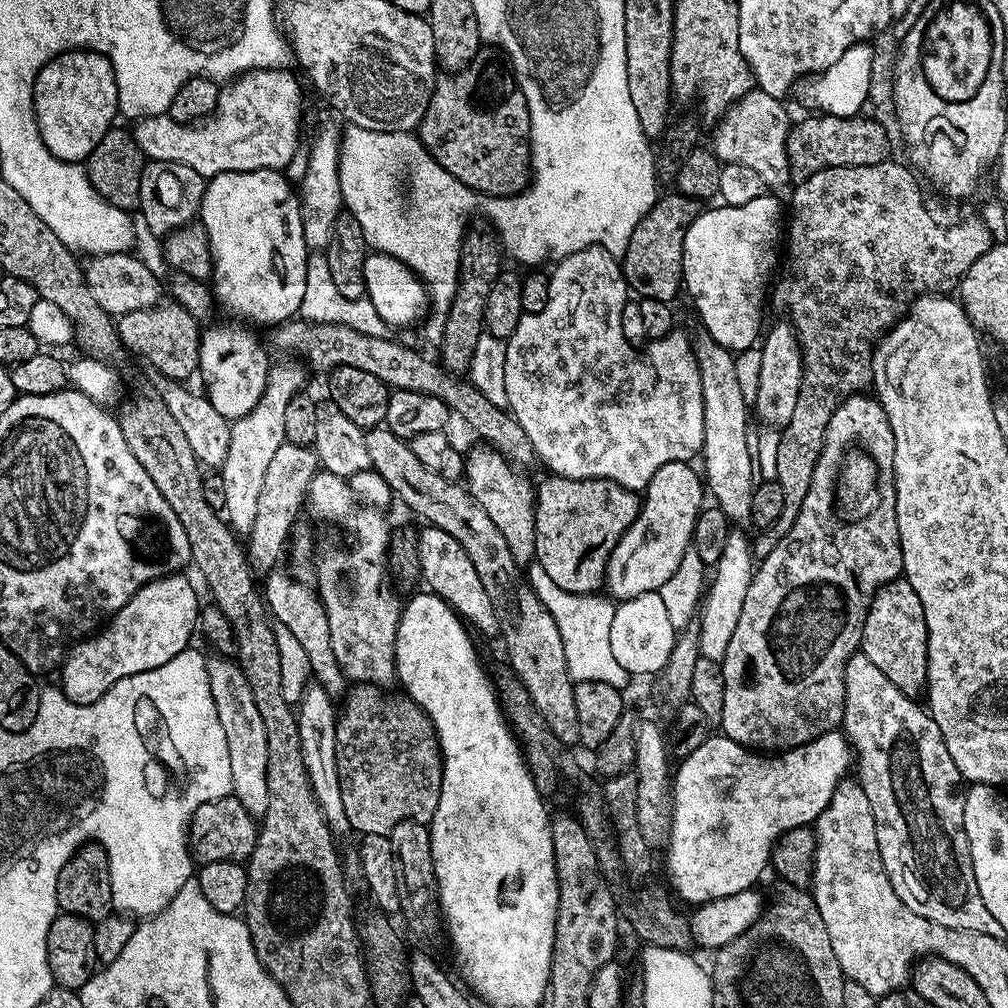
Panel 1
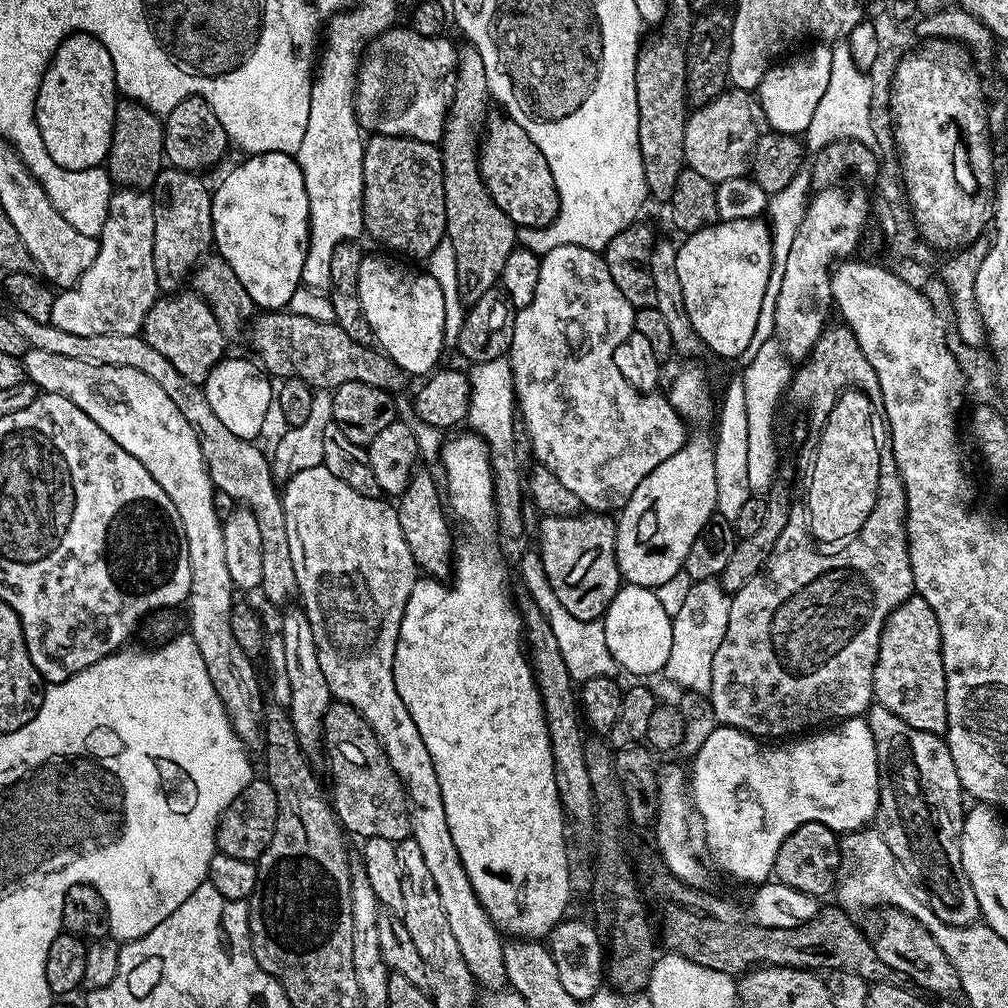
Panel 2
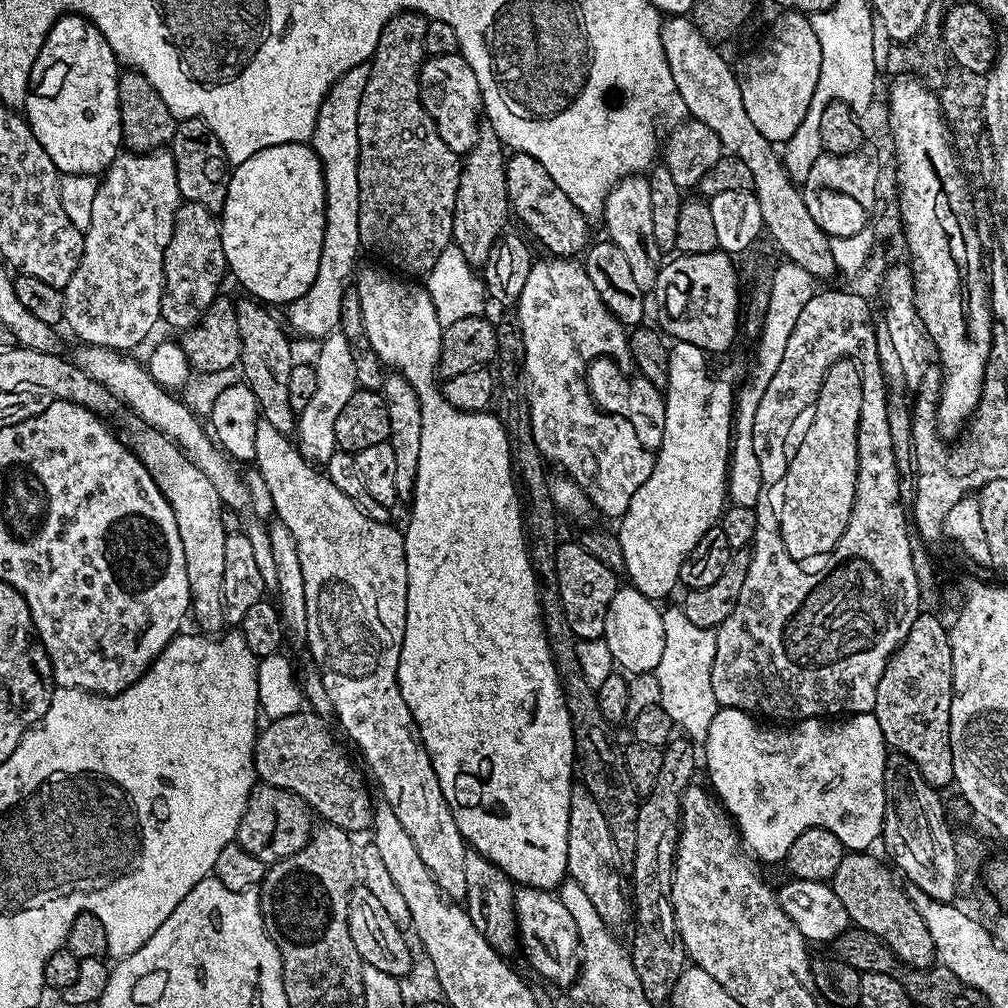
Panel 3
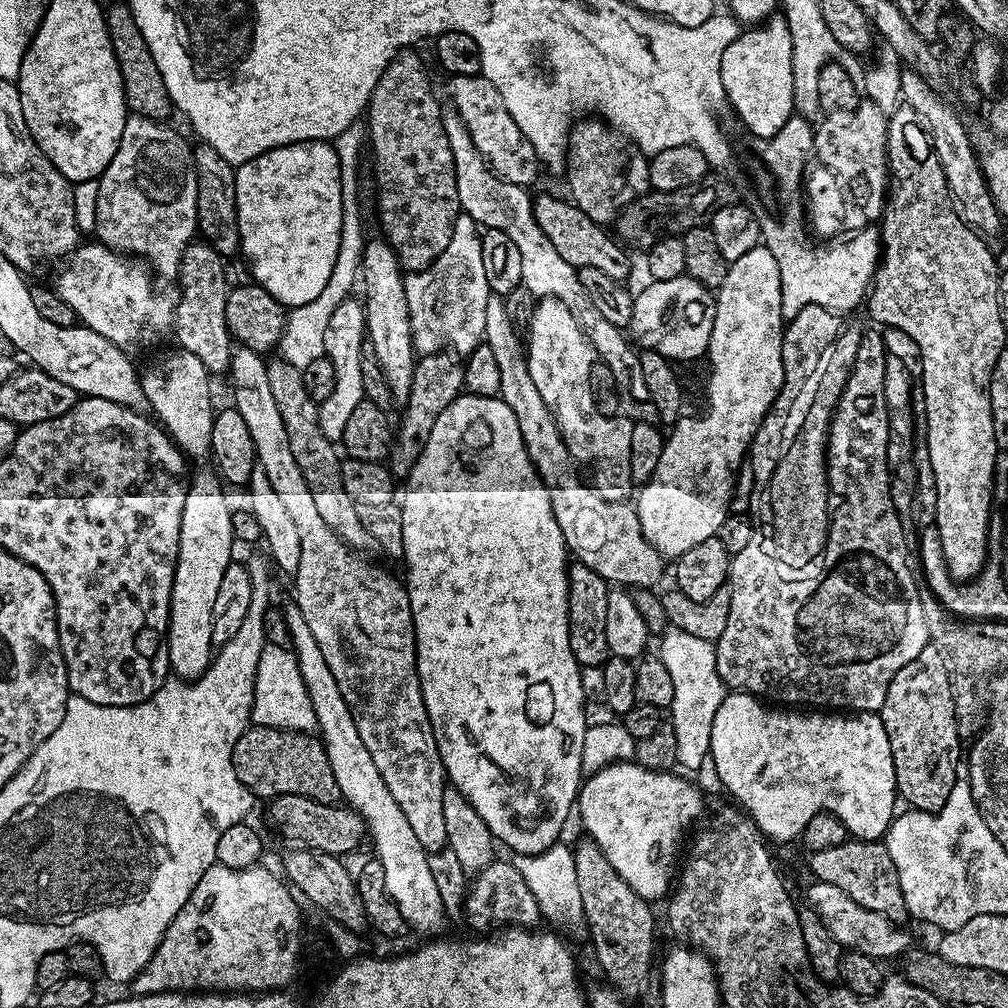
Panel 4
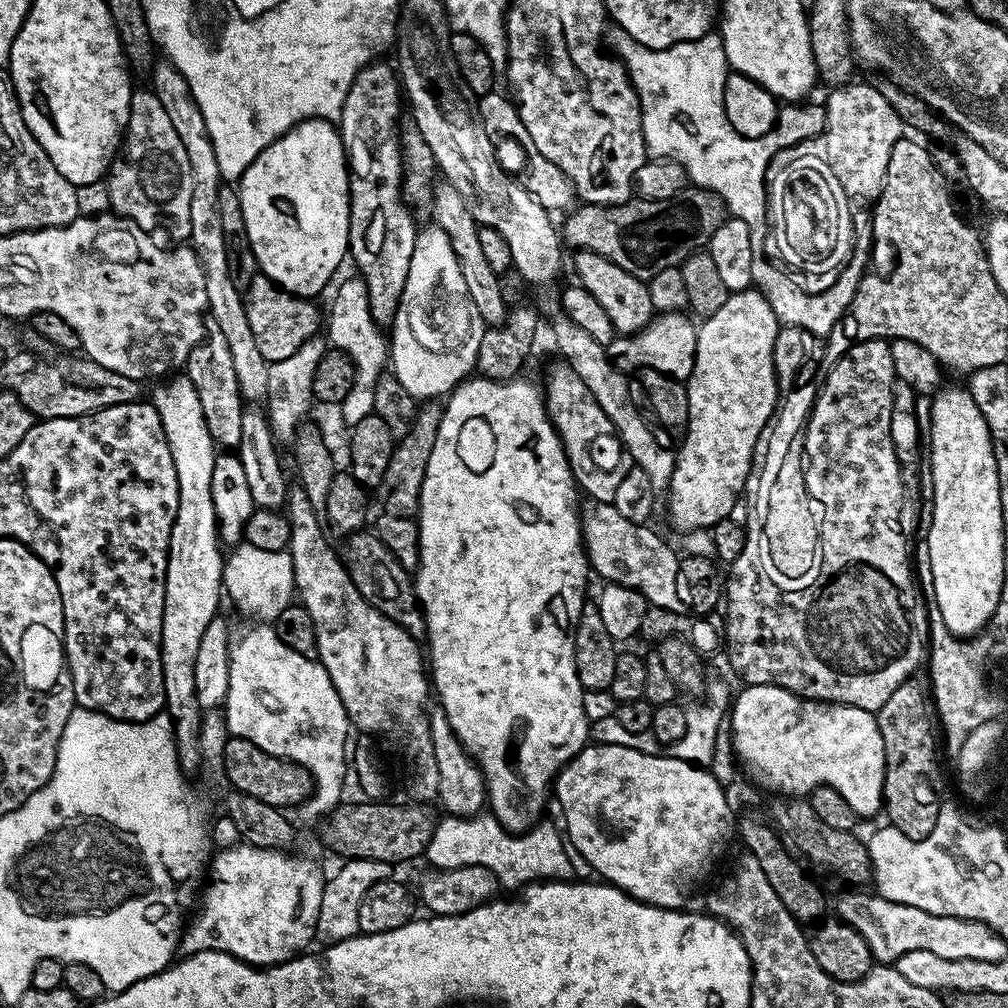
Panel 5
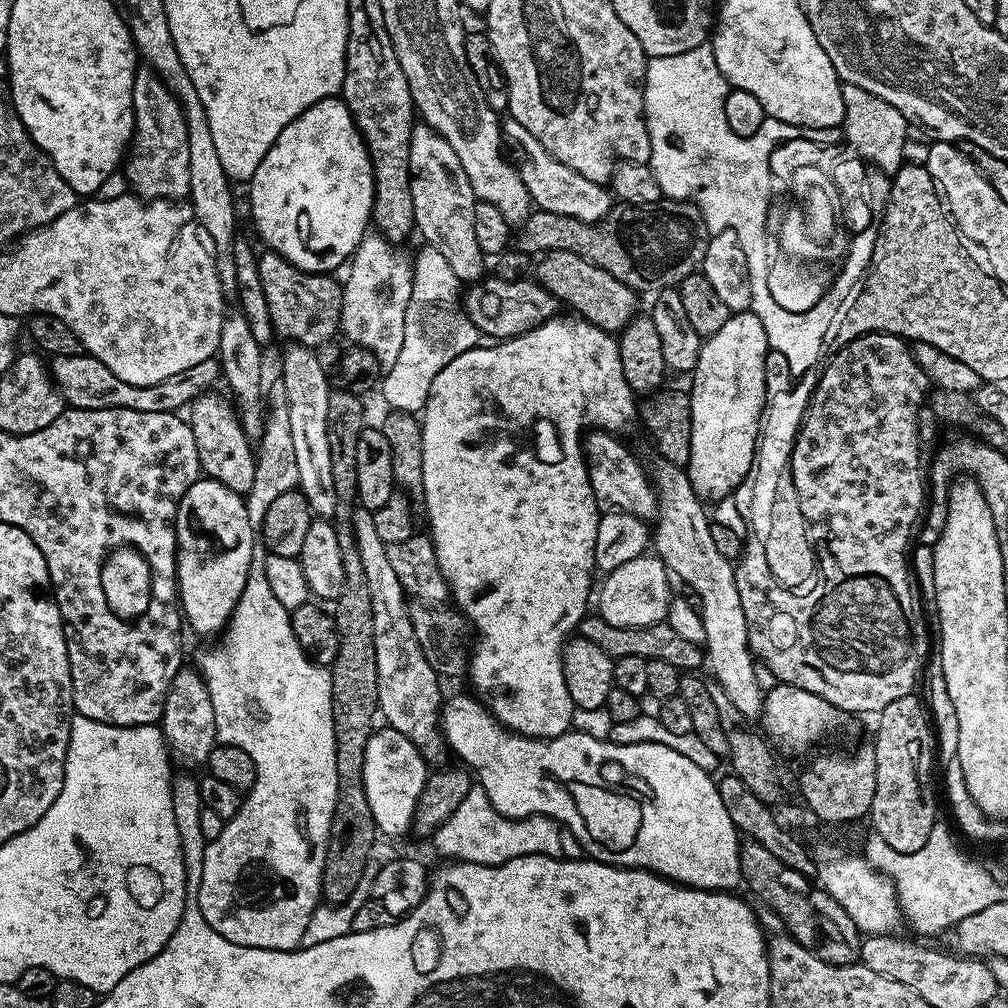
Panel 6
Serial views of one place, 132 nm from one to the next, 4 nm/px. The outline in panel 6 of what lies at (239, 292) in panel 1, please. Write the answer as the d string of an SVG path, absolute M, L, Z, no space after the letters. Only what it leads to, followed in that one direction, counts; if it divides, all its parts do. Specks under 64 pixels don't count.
M331 96L322 102L314 102L314 106L310 106L302 114L298 114L298 118L294 118L294 122L290 122L290 126L286 126L282 130L282 134L278 134L274 146L270 146L270 150L266 150L266 158L262 158L262 162L258 162L258 170L254 170L252 179L247 181L246 188L248 188L248 208L252 211L252 224L256 227L257 234L268 243L265 245L271 251L282 254L282 258L286 258L286 262L298 266L298 270L303 272L335 273L337 271L335 268L340 263L343 265L351 257L369 231L372 203L374 202L372 163L360 131L357 130L356 123L352 120L350 110L345 106L343 99Z

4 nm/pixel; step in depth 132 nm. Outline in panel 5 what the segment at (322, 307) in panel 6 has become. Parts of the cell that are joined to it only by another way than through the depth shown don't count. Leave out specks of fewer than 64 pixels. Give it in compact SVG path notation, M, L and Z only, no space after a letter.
M257 274L254 282L243 292L246 306L246 319L250 321L250 331L254 333L254 343L269 364L290 358L298 346L317 335L322 328L322 312L315 308L313 301L306 296L295 296L263 274Z

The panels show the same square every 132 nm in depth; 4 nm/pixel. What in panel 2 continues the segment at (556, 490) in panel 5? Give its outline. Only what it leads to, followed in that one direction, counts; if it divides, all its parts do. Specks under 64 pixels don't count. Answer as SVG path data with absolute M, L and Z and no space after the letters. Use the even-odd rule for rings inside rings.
M365 255L362 266L358 266L358 298L375 343L404 373L424 378L439 365L436 363L444 352L446 335L446 305L442 288L431 272L415 272L384 256ZM467 435L446 441L440 460L448 475L447 507L477 536L455 549L452 585L440 578L420 578L410 590L394 654L394 686L398 686L398 698L406 702L422 742L430 750L430 762L434 762L434 774L438 774L442 790L442 806L446 806L446 826L450 826L454 850L462 858L474 894L501 933L539 941L565 919L564 911L572 896L568 848L564 845L566 817L560 805L542 698L522 639L524 621L519 607L508 597L504 556L491 540L492 531L498 528L492 457L482 437Z

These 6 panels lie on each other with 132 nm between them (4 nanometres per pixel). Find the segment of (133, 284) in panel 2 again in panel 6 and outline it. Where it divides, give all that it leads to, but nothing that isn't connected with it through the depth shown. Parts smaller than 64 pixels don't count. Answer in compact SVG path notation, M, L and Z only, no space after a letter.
M140 66L136 69L130 111L133 122L130 129L130 151L122 168L129 189L145 202L183 201L190 190L190 142L184 111L174 93L150 67Z

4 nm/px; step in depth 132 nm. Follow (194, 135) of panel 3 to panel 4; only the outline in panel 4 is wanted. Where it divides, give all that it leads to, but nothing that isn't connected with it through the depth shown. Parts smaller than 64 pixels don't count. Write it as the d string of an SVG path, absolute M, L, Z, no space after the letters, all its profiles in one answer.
M203 142L197 143L197 145L192 148L192 161L198 182L198 198L196 199L198 232L203 243L211 246L220 256L231 258L232 255L240 252L240 231L236 221L236 168L230 162L226 162L226 158L222 158L222 154L218 154L218 150L214 150L214 146Z

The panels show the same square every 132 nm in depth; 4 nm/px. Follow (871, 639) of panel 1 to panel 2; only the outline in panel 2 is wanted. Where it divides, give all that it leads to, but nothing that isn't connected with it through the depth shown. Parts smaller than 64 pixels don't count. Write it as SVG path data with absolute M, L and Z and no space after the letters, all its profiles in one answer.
M913 594L888 616L880 635L878 658L872 675L875 703L914 726L914 730L943 737L948 731L946 670L942 666L942 638L930 602Z

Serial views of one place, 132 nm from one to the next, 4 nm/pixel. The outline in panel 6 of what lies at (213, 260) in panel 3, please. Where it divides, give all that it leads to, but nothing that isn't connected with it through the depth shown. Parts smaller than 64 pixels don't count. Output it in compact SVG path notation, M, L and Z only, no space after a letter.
M208 390L192 401L190 423L194 434L194 446L198 446L200 471L207 479L217 480L230 490L246 494L254 482L254 444L240 429L240 418L233 401L227 395L224 396L219 396L216 390Z

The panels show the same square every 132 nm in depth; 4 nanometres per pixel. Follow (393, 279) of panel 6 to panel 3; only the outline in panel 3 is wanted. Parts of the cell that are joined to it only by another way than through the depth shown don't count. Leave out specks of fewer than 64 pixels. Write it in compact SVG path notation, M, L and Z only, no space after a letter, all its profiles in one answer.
M334 331L319 341L320 353L314 357L318 386L306 410L298 413L294 443L309 462L327 462L336 451L336 435L334 422L338 422L338 414L342 414L342 406L350 402L350 398L358 391L354 358L350 342L341 332Z

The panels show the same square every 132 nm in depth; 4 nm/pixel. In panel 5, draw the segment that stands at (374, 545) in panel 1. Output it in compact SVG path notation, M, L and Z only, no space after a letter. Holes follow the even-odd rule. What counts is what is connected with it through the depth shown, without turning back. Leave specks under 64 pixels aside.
M160 62L150 73L150 90L162 102L170 122L178 138L182 138L182 146L186 146L186 158L190 158L190 247L200 259L200 265L206 278L206 298L211 319L218 322L222 334L226 334L226 342L230 345L230 355L234 362L234 374L238 374L240 394L248 402L264 402L268 399L268 360L254 343L254 333L250 331L250 321L246 319L246 306L243 295L230 279L226 262L226 242L222 239L222 222L218 218L218 194L222 187L218 158L214 158L214 146L210 134L206 130L206 118L202 118L202 110L198 110L198 102L194 102L194 94L178 74L178 70L167 62ZM296 486L289 491L286 515L292 527L287 551L292 553L298 600L310 614L310 622L314 622L316 655L326 674L330 674L330 682L334 682L338 698L342 698L342 706L346 710L351 727L361 728L372 736L381 736L382 739L389 740L400 751L400 756L408 767L408 792L412 795L409 797L416 802L435 801L438 766L434 762L434 746L428 726L430 680L426 675L426 660L422 655L421 645L409 632L402 630L402 626L386 618L386 614L370 606L370 602L366 602L366 598L358 594L348 569L344 567L343 559L337 553L336 556L332 553L332 548L324 537L325 529L318 519L318 514L310 506L303 488Z

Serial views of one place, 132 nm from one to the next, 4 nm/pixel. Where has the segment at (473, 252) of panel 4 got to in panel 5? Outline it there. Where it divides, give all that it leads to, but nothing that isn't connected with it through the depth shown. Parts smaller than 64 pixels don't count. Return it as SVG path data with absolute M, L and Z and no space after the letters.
M435 224L421 227L416 233L415 250L410 258L406 287L390 325L389 357L393 376L398 378L402 386L417 400L432 400L440 398L436 396L443 397L451 393L475 371L478 345L482 342L485 327L484 319L478 313L478 306L471 301L466 281L463 280L461 263L454 254L449 235Z

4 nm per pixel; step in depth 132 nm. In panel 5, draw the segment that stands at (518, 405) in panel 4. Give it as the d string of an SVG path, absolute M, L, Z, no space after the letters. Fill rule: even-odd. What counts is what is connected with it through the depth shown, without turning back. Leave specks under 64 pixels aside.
M446 182L437 183L433 190L430 216L434 224L449 235L454 254L461 263L463 280L466 281L471 301L478 306L478 313L484 319L485 325L503 325L505 318L508 317L510 305L502 298L500 276L494 270L490 270L490 266L486 263L482 245L478 243L477 222L470 214L470 210L466 210L466 202L462 202L462 194L458 194L458 190L454 190L454 186ZM585 499L579 505L580 533L584 536L584 552L591 571L601 576L601 581L621 584L638 590L654 608L684 612L679 600L679 570L681 557L648 524L635 524L622 518L607 500Z

